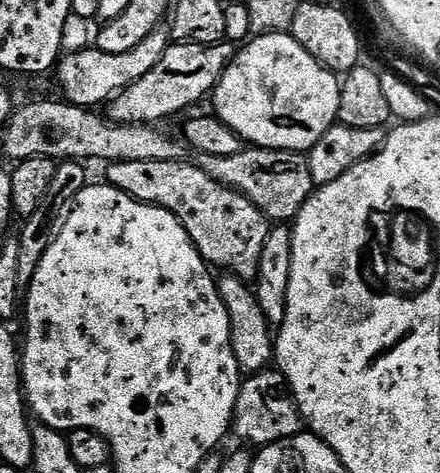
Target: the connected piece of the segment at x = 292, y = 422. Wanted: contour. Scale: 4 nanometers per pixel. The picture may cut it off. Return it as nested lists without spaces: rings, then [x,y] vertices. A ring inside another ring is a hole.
[[[264,370],[255,376],[246,377],[240,383],[233,421],[233,436],[237,439],[244,440],[247,444],[255,444],[254,446],[262,446],[298,436],[304,428],[303,415],[295,405],[291,387],[287,385],[282,372]]]

